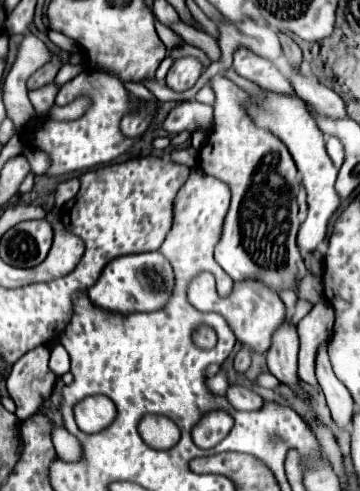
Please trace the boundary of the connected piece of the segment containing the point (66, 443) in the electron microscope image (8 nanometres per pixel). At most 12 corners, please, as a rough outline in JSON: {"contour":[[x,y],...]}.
{"contour":[[64,427],[52,431],[56,453],[64,461],[80,457],[80,445]]}

